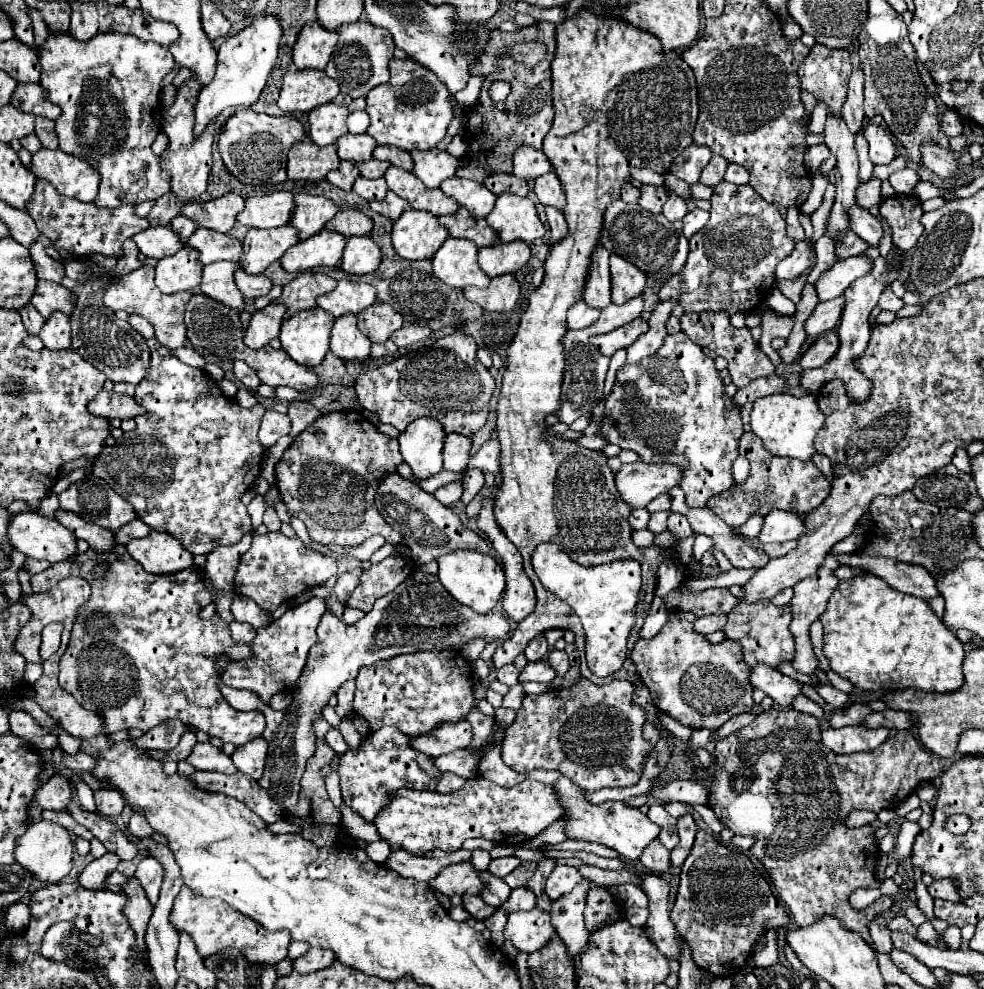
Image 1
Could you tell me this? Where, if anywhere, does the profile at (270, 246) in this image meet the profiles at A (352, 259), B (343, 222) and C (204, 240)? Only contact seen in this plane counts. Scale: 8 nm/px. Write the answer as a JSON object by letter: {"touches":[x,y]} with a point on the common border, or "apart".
{"A":"apart","B":"apart","C":{"touches":[241,251]}}

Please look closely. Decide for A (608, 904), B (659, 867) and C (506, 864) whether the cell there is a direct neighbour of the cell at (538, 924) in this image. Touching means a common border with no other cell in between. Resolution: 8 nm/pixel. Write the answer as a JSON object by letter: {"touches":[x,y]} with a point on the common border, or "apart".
{"A":"apart","B":"apart","C":"apart"}

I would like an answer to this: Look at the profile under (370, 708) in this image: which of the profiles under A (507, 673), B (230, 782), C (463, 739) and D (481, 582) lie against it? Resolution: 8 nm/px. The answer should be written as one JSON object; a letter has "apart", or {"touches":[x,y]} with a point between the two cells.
{"A":"apart","B":"apart","C":{"touches":[438,728]},"D":"apart"}

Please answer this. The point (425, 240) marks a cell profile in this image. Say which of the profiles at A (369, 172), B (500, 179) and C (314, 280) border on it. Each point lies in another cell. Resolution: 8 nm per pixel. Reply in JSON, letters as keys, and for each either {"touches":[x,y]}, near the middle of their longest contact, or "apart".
{"A":"apart","B":"apart","C":"apart"}

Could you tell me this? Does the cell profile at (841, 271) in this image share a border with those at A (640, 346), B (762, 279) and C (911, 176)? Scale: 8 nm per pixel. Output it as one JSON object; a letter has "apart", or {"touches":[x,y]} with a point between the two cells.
{"A":"apart","B":"apart","C":"apart"}

